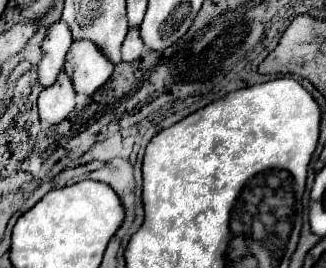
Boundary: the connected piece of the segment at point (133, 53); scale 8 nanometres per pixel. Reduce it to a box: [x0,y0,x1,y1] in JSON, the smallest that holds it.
[122,30,144,62]

